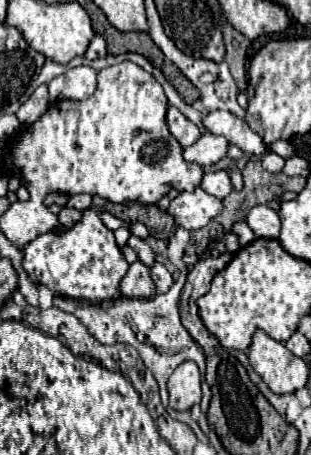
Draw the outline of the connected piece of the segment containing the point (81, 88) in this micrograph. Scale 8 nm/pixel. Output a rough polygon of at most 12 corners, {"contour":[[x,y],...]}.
{"contour":[[90,66],[68,70],[48,84],[50,102],[86,100],[96,90]]}

